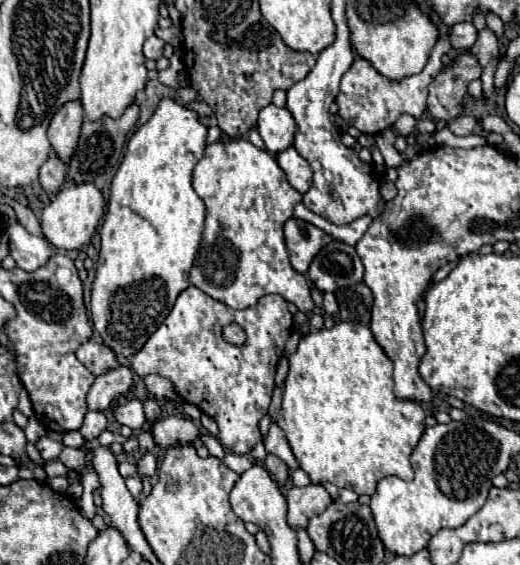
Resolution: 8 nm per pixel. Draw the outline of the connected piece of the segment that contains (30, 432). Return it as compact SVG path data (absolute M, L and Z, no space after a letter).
M31 417L29 419L29 425L25 427L25 435L27 435L27 439L31 441L31 443L35 443L39 437L43 437L47 431L45 431L45 427L35 419L35 417Z

